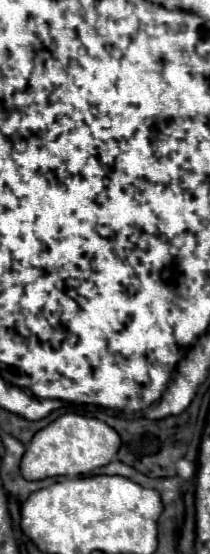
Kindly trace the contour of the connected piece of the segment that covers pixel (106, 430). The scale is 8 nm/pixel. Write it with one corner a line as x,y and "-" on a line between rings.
62,414
46,428
38,430
26,448
20,470
26,480
42,480
48,476
78,476
112,462
120,448
120,436
114,428
98,418
80,414

